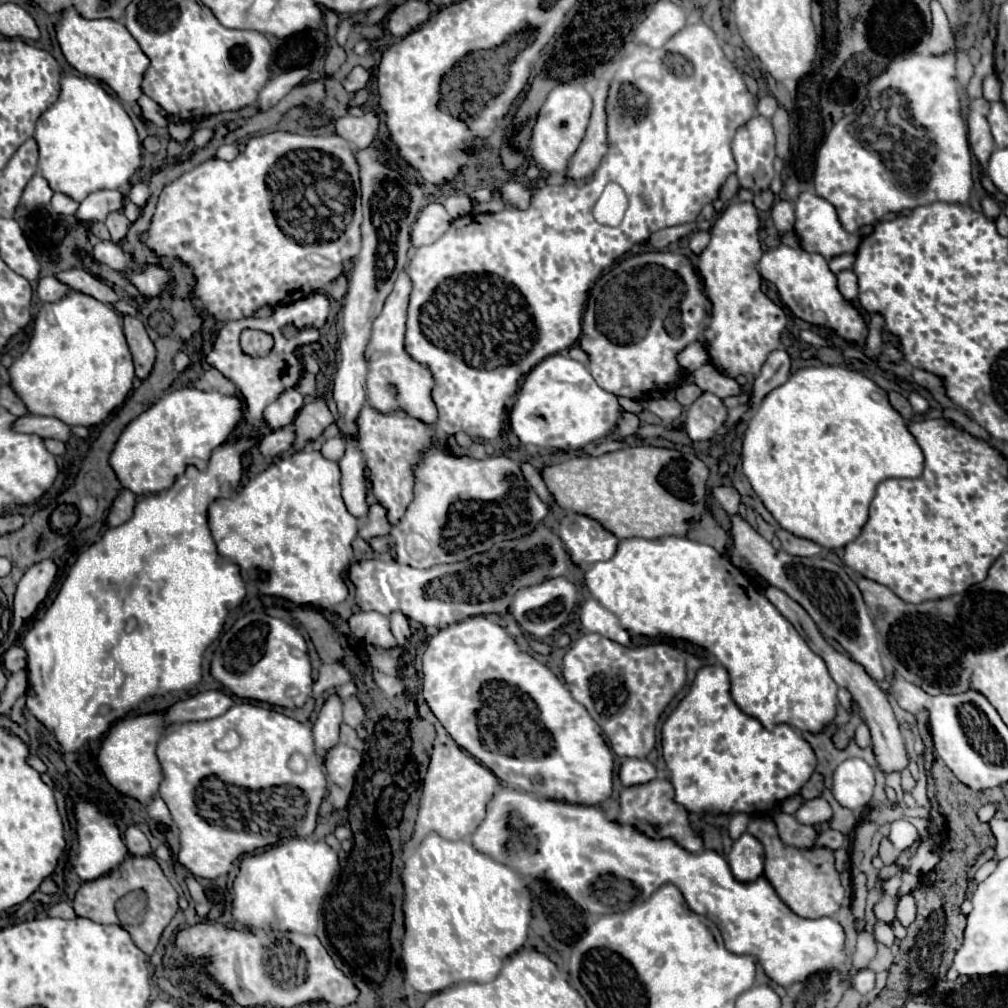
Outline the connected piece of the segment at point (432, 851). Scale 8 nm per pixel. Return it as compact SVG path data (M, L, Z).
M430 834L406 860L404 872L404 926L402 960L406 982L424 994L442 992L460 982L492 982L506 956L518 952L528 940L528 928L532 922L532 890L522 876L508 866L494 862L472 848L468 840L446 840L438 834Z

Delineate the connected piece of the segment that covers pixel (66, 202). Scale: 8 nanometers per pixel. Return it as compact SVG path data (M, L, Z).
M56 192L56 194L52 196L52 208L54 208L54 212L58 212L58 214L62 214L62 216L72 216L72 214L78 210L78 206L80 206L80 202L72 200L72 198L66 196L66 194Z

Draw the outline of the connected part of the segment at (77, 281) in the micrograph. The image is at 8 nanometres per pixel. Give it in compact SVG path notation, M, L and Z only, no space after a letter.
M72 270L72 272L62 272L60 276L56 276L60 282L68 284L72 290L78 290L82 294L94 296L96 300L114 306L120 314L128 314L128 316L138 316L136 306L128 304L126 300L122 300L106 282L102 282L98 276L94 276L88 270Z

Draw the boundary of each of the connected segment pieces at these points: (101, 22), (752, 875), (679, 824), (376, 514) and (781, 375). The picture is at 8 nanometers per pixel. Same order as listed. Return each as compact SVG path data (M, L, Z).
M68 6L60 12L60 18L56 20L54 28L64 58L80 74L108 84L118 94L118 98L126 102L134 102L142 94L140 82L142 82L142 74L148 68L148 58L144 56L138 42L132 38L132 34L126 30L122 22L112 18L88 20L80 16L74 6Z
M744 832L738 840L734 840L732 850L726 858L734 878L740 882L756 880L764 872L764 848L748 832Z
M656 778L646 784L624 788L620 794L620 806L622 806L622 814L618 816L620 822L640 828L646 836L674 838L680 846L688 848L690 852L700 852L704 848L702 838L696 834L696 830L692 828L692 824L688 820L688 810L674 802L674 786L670 784L670 780Z
M364 470L366 486L368 486L368 514L360 518L360 536L370 540L376 536L388 536L392 532L392 522L388 520L388 510L386 506L380 504L380 500L372 494L372 482L370 482L370 470Z
M780 348L774 350L768 360L764 362L764 368L760 372L760 376L754 380L754 388L752 388L752 402L754 406L760 404L760 400L774 388L778 388L780 384L784 384L790 376L790 354Z

